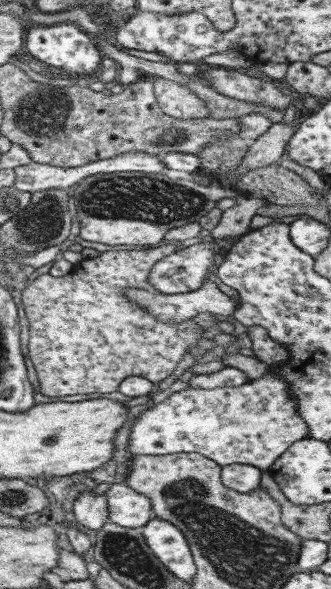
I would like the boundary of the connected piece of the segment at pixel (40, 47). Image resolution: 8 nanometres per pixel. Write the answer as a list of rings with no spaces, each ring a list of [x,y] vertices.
[[[60,23],[53,25],[34,25],[25,31],[25,46],[27,53],[39,63],[57,67],[61,71],[83,76],[90,73],[103,58],[101,51],[94,45],[91,38],[74,23]]]

